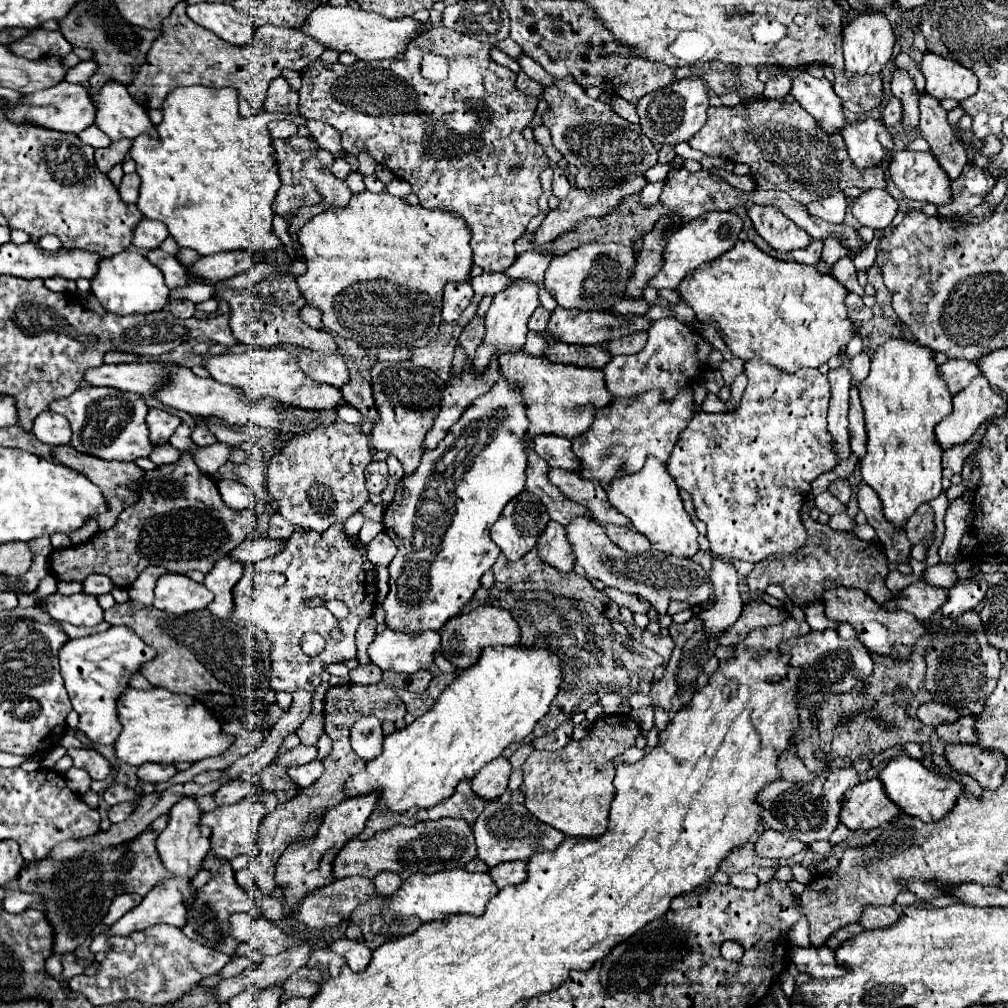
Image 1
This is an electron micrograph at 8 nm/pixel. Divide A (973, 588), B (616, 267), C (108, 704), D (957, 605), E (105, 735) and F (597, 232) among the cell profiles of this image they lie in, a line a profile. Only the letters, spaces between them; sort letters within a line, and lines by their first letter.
A D
B
C E
F

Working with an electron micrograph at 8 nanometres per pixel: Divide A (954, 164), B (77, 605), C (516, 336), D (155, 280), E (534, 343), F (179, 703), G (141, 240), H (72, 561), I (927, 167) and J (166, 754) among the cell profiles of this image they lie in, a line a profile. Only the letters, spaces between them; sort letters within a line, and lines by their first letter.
A
B
C
D
E
F J
G
H
I

